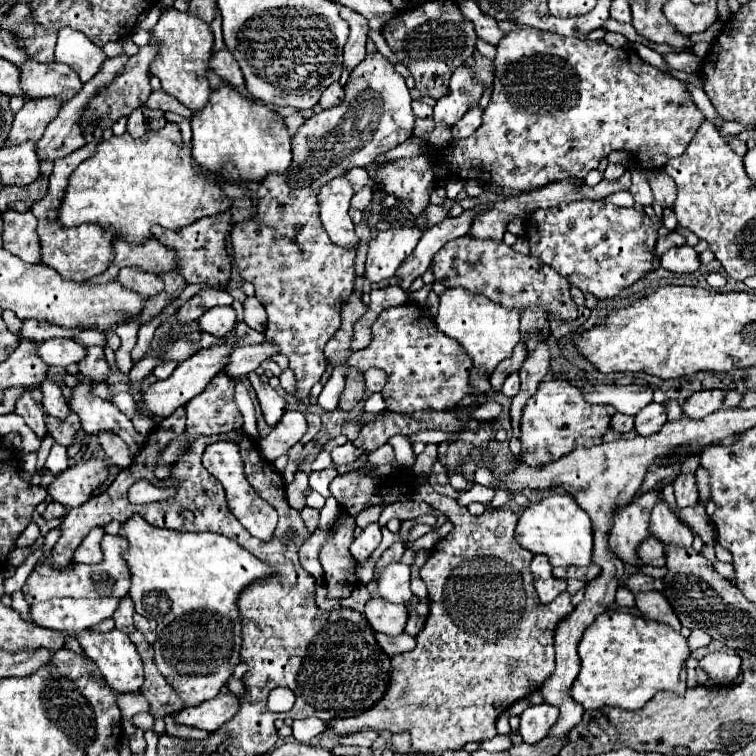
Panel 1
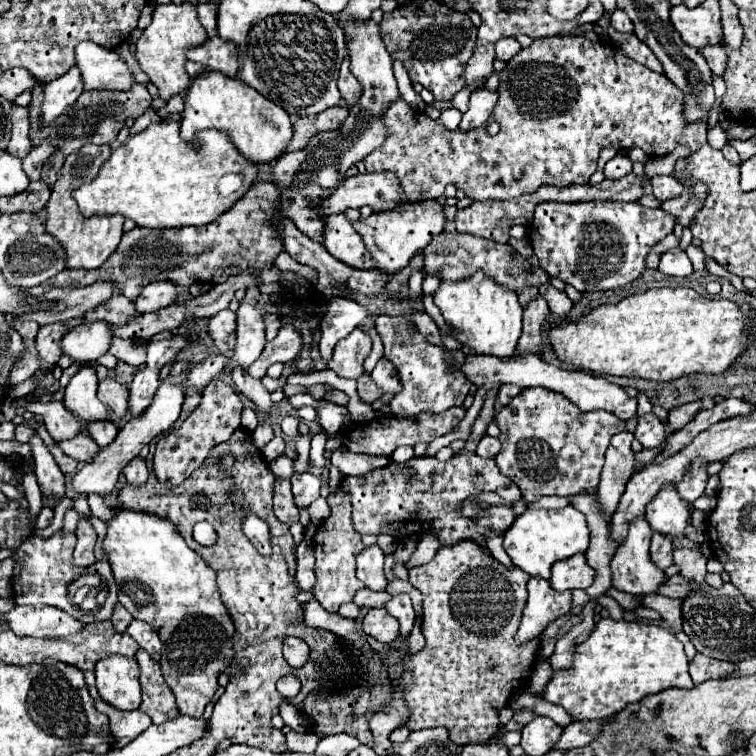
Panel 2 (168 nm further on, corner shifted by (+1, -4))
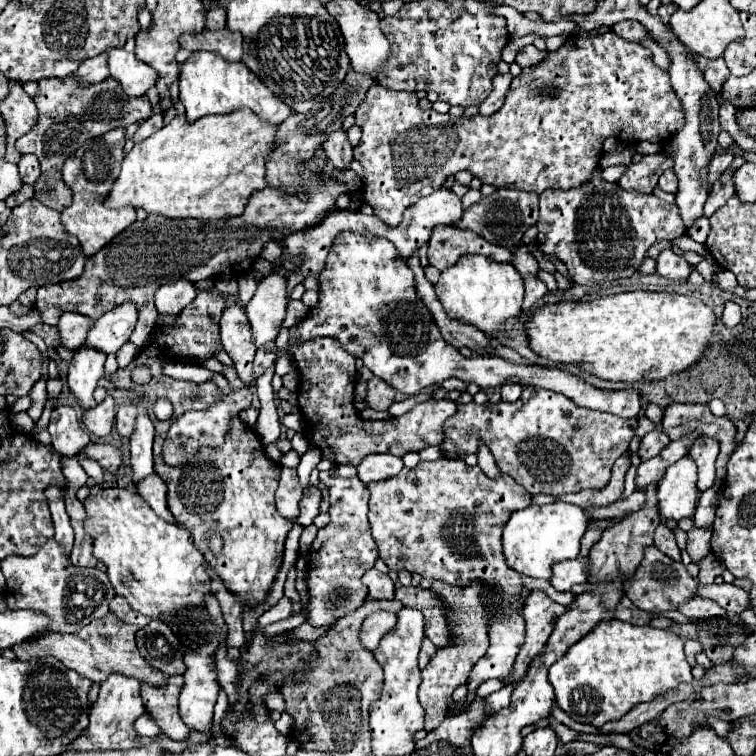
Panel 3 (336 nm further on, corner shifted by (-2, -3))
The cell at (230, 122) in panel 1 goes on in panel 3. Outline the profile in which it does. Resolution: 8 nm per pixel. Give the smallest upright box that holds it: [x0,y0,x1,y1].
[179,52,291,124]

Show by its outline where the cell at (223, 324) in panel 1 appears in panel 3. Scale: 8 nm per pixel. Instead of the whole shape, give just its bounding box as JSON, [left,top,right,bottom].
[219,304,257,386]

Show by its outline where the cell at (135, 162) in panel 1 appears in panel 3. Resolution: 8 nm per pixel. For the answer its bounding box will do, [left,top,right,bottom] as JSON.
[105,108,279,220]

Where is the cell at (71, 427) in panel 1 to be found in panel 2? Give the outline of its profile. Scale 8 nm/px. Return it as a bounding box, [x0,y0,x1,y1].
[58,433,100,463]

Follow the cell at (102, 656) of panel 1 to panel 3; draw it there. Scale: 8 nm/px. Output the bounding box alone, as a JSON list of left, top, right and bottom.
[67,674,145,750]

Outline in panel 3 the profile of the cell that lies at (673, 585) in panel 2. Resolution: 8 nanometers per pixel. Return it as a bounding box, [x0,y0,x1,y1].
[697,584,751,614]

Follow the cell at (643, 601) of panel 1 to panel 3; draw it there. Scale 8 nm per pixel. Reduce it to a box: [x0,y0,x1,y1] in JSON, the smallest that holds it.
[679,596,725,618]

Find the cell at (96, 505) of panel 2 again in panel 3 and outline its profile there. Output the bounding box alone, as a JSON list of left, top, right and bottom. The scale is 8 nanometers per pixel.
[78,455,104,485]

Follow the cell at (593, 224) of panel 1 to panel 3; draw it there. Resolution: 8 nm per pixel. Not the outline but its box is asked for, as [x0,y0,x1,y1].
[537,168,685,284]

